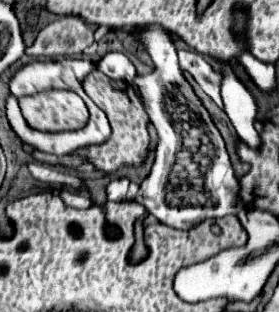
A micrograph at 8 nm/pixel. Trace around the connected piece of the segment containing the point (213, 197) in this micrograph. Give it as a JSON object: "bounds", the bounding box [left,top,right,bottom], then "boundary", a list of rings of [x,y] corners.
{"bounds":[132,26,238,230],"boundary":[[[140,26],[134,30],[134,36],[150,54],[156,70],[146,76],[136,76],[132,85],[144,102],[160,138],[152,172],[140,184],[134,200],[138,200],[138,204],[142,204],[162,224],[178,230],[194,228],[208,218],[236,214],[238,180],[234,176],[224,140],[214,128],[206,108],[182,76],[177,50],[170,34],[164,28],[152,28],[144,32],[144,26]]]}

